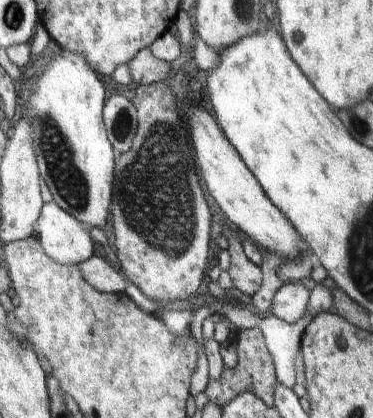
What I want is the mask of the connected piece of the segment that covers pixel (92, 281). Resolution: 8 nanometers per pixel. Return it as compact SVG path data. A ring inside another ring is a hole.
M96 253L88 261L80 263L78 269L80 269L82 279L92 289L96 289L96 291L100 291L104 295L118 295L118 293L124 291L124 287L130 285L126 281L126 277L124 275L118 275L100 253Z

